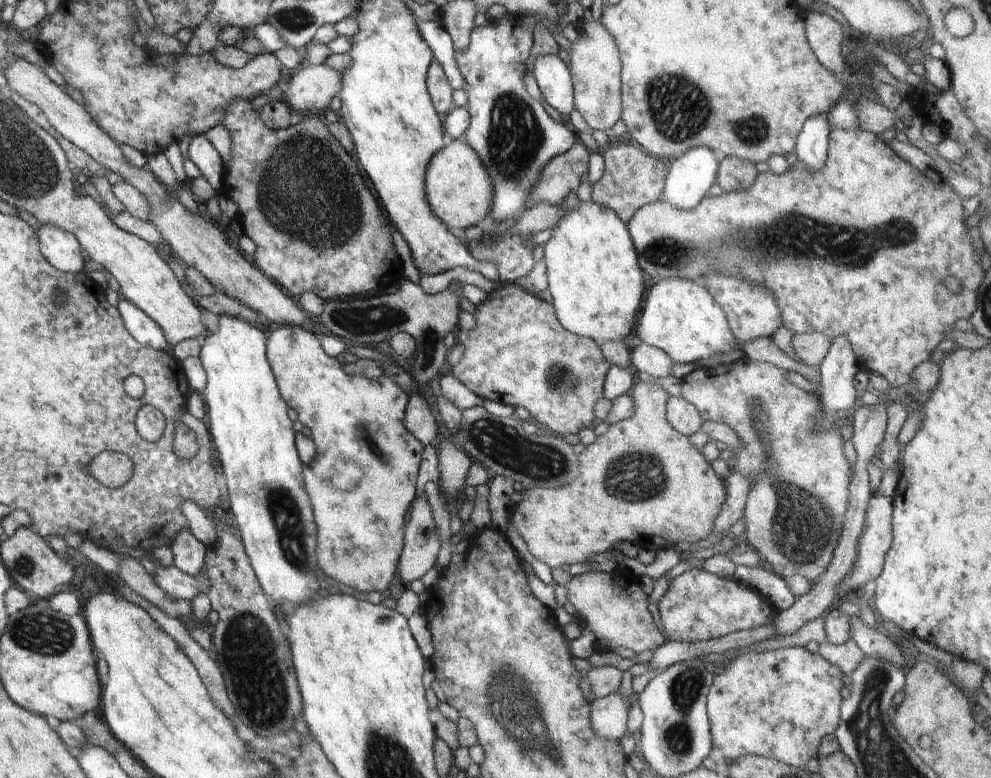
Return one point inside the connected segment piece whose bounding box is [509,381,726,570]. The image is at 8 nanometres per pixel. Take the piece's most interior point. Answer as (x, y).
(642, 481)

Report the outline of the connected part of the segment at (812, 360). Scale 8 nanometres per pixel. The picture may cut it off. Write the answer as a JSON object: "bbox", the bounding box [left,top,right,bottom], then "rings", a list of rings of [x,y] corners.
{"bbox":[792,330,831,369],"rings":[[[814,330],[814,332],[794,333],[792,346],[794,346],[794,354],[802,362],[818,369],[828,354],[831,343],[828,336]]]}

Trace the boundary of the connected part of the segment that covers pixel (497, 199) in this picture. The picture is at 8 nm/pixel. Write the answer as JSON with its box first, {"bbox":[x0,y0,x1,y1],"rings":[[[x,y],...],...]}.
{"bbox":[455,13,578,229],"rings":[[[506,13],[506,16],[500,18],[498,22],[490,20],[486,26],[475,27],[470,34],[470,46],[466,46],[466,50],[455,52],[456,64],[458,64],[464,80],[466,80],[466,86],[463,87],[463,90],[468,96],[468,103],[465,108],[470,112],[470,124],[462,139],[478,154],[478,158],[484,164],[488,178],[494,186],[492,208],[490,208],[490,215],[494,224],[500,224],[500,226],[506,226],[509,229],[528,209],[530,192],[532,192],[534,184],[538,184],[544,166],[552,158],[568,152],[578,138],[569,123],[562,124],[562,122],[555,121],[542,104],[526,92],[524,76],[528,72],[536,24],[544,24],[550,32],[554,32],[556,25],[540,14],[524,13],[519,16],[518,14]]]}

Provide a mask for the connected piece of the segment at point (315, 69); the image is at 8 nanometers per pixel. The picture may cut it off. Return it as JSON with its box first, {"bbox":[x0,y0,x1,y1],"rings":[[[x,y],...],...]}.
{"bbox":[281,64,340,111],"rings":[[[304,64],[303,68],[295,74],[288,82],[289,86],[286,92],[283,93],[281,99],[292,110],[302,111],[323,111],[327,109],[332,98],[340,93],[340,73],[327,65],[309,65]]]}

